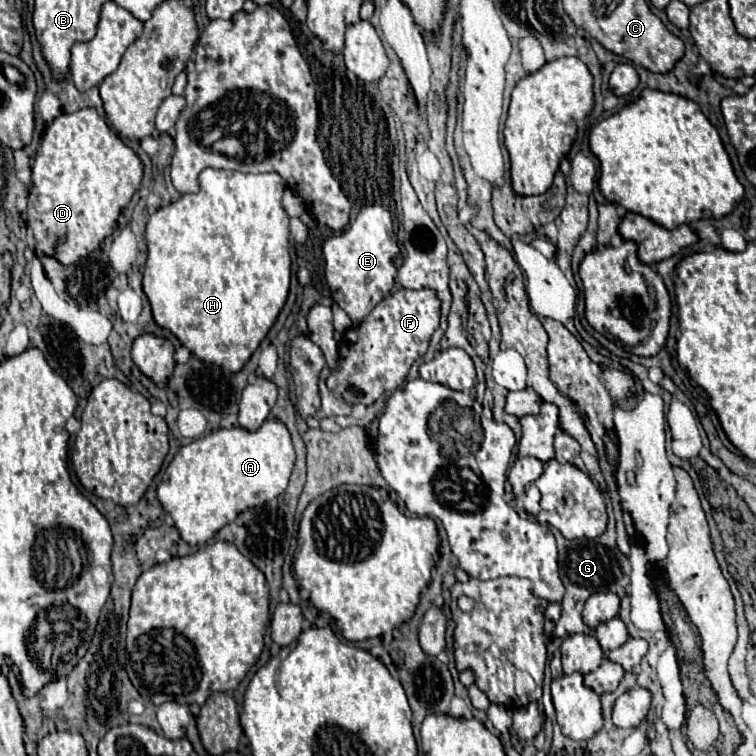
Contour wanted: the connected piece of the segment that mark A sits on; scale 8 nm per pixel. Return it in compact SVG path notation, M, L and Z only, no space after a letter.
M267 418L257 432L247 432L243 428L221 428L217 432L207 434L205 438L199 438L183 446L177 452L177 456L165 470L165 480L157 488L157 496L163 510L173 518L181 538L189 546L203 546L217 534L217 530L233 522L237 514L253 506L263 506L265 502L277 498L287 488L293 464L295 450L291 444L291 436L285 424L279 422L277 418Z

